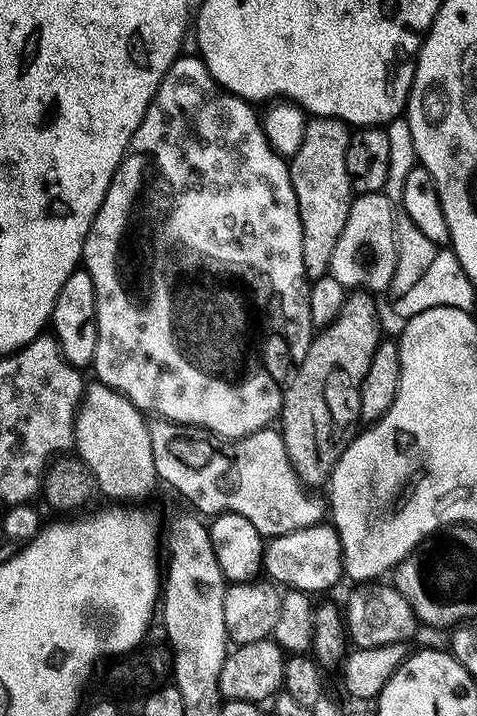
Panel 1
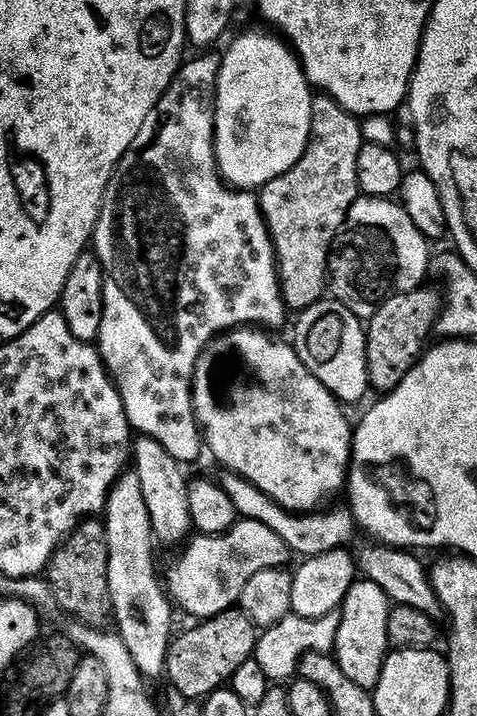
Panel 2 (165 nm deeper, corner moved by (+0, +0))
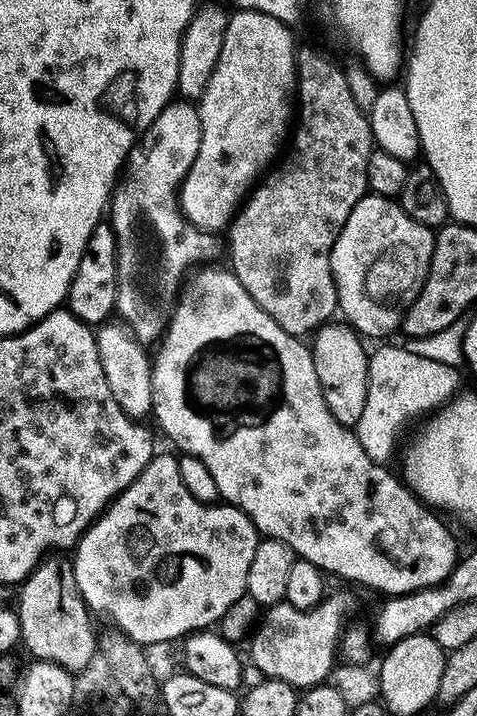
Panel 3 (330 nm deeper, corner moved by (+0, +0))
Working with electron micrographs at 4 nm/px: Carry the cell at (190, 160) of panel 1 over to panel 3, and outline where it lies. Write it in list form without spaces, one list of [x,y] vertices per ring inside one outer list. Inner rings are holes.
[[[183,98],[173,99],[152,124],[151,136],[153,142],[148,154],[141,162],[135,158],[127,161],[126,175],[117,183],[110,197],[110,223],[118,250],[115,315],[145,346],[151,345],[151,340],[152,343],[159,341],[168,327],[168,318],[178,299],[185,273],[197,266],[219,261],[216,259],[220,252],[222,256],[221,237],[194,227],[181,212],[178,199],[180,183],[190,166],[194,166],[198,154],[199,107]]]

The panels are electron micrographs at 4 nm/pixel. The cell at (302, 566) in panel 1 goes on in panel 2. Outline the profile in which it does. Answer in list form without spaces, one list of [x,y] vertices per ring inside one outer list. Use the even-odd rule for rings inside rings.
[[[243,518],[237,519],[225,532],[193,535],[180,550],[180,557],[168,568],[166,591],[179,611],[181,608],[195,618],[214,616],[233,607],[239,601],[242,586],[258,570],[283,568],[290,559],[286,542],[270,526]]]

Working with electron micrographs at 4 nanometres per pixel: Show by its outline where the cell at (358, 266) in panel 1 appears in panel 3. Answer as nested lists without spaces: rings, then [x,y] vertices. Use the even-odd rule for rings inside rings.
[[[365,194],[356,203],[354,210],[350,210],[350,218],[346,218],[346,226],[342,226],[332,247],[332,277],[336,283],[339,315],[355,328],[361,337],[388,338],[395,328],[397,331],[401,327],[406,310],[412,305],[414,298],[418,298],[430,270],[433,239],[433,229],[414,222],[414,218],[407,216],[395,199],[387,196]]]

